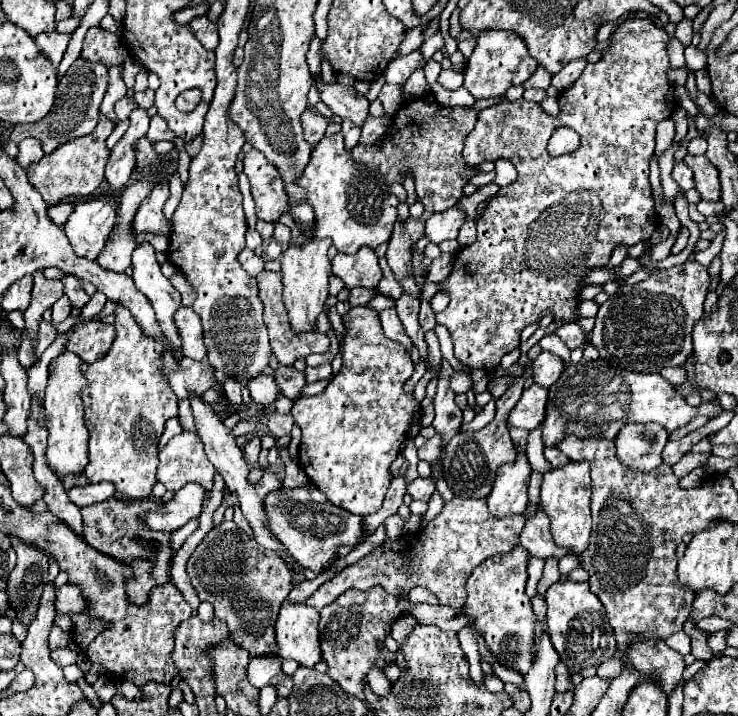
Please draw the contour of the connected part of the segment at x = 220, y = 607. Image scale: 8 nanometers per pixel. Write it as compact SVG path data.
M224 521L216 525L196 547L196 551L188 559L188 575L192 579L192 587L196 589L200 601L210 601L214 605L214 613L218 619L226 621L230 637L250 651L250 655L276 653L274 641L274 623L278 619L278 611L292 589L292 573L276 551L268 551L260 547L252 537L248 537L234 521Z

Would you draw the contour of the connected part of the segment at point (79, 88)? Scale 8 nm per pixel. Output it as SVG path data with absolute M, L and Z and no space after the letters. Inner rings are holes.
M78 57L58 83L52 111L36 123L14 125L10 141L20 143L26 137L36 137L42 141L44 153L52 153L60 143L66 143L68 139L76 139L80 135L92 133L98 123L98 111L100 111L106 85L108 85L108 69L102 63L88 63L88 59Z

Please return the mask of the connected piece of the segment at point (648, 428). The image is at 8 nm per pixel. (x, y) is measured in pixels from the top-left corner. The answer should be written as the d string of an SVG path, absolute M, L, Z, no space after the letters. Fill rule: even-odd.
M630 423L624 425L616 437L616 455L622 465L646 473L662 463L666 441L668 433L662 427L656 427L656 423Z

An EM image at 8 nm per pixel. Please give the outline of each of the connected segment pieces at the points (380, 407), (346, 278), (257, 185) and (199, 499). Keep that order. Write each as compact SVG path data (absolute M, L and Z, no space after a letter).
M368 305L350 307L350 311L342 317L344 333L342 333L342 369L336 377L330 379L328 387L320 395L300 397L292 407L292 417L296 425L302 429L300 441L300 467L308 475L314 487L322 489L326 499L354 515L372 515L382 507L390 475L390 463L398 457L406 431L410 425L412 413L420 407L412 395L402 391L404 381L412 375L414 365L410 361L410 353L400 347L400 343L388 339L380 327L378 311Z
M362 247L354 255L338 253L332 259L332 273L338 275L348 289L352 287L370 287L376 289L378 281L382 279L382 269L378 265L378 257L374 249Z
M252 149L244 157L244 173L252 185L252 197L256 201L256 215L262 221L278 221L288 207L288 197L280 173L268 159Z
M188 483L174 495L170 503L164 503L162 511L144 513L144 521L156 531L176 531L188 519L198 517L206 501L208 491L200 483Z

